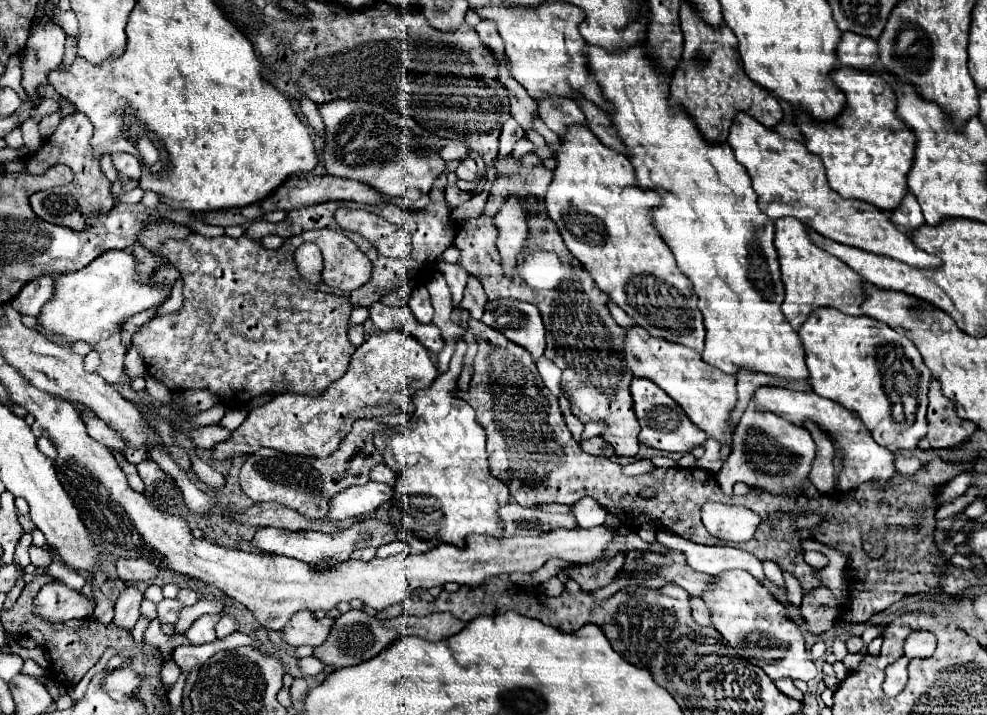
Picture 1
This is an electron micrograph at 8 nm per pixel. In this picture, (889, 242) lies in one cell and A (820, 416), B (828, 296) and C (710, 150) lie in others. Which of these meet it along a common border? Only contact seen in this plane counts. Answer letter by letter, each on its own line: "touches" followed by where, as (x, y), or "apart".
A: apart
B: touches (794, 217)
C: touches (750, 182)

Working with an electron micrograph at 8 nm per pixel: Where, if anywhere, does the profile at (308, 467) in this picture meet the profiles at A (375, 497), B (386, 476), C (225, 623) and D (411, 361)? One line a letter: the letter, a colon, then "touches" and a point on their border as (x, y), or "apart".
A: touches (342, 491)
B: touches (371, 468)
C: apart
D: touches (302, 455)

